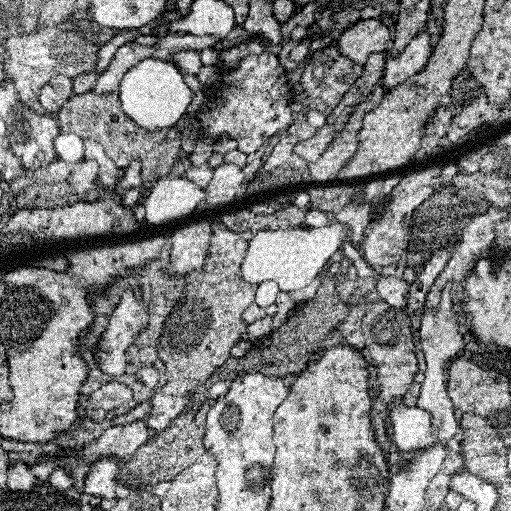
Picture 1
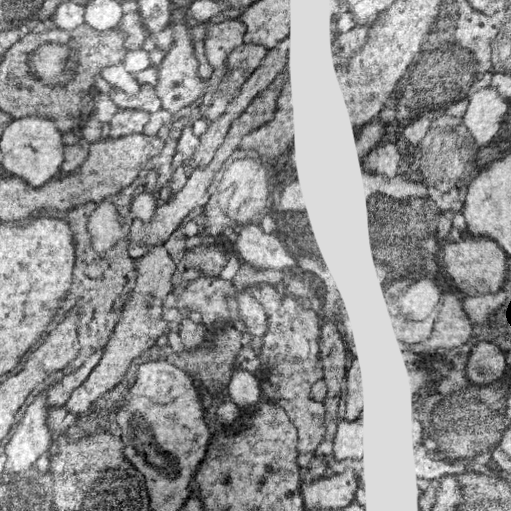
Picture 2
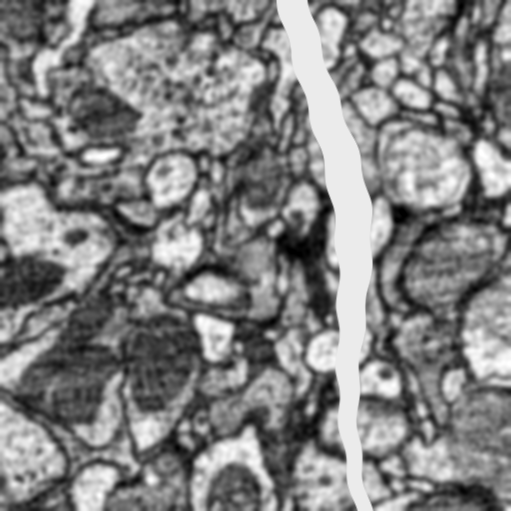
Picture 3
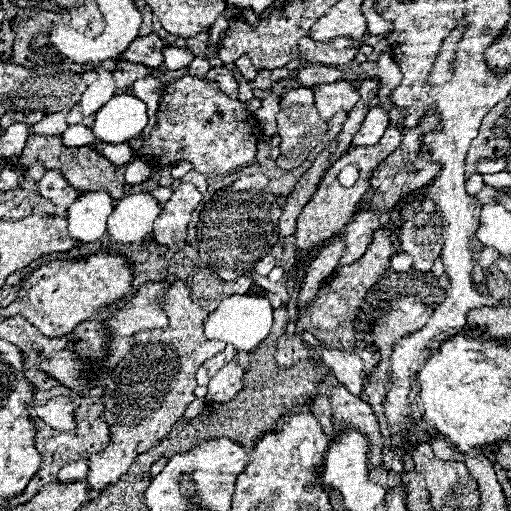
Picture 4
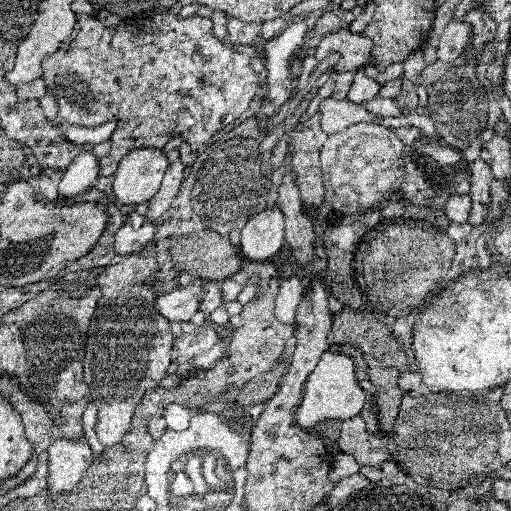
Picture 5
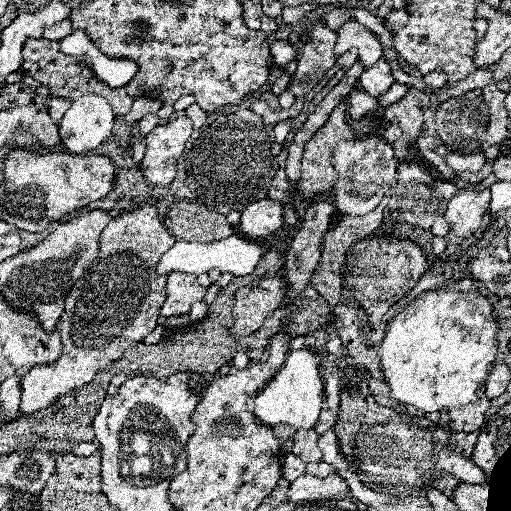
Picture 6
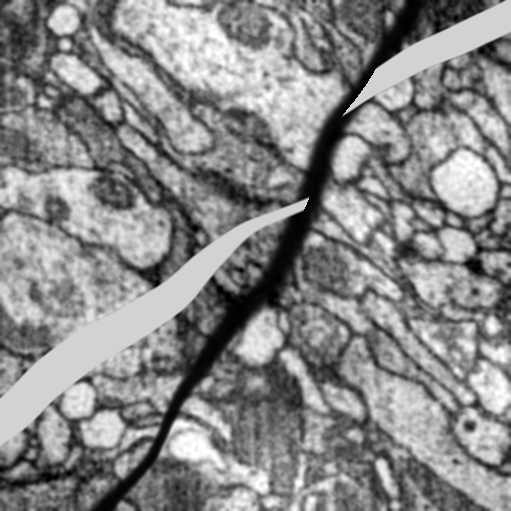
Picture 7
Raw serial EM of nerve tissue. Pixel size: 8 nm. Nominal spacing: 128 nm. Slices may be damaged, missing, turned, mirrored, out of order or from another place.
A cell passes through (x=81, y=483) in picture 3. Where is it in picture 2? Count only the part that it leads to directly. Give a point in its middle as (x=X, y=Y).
(x=142, y=322)

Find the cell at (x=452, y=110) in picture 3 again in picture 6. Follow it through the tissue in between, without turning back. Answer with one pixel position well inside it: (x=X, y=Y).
(x=362, y=104)

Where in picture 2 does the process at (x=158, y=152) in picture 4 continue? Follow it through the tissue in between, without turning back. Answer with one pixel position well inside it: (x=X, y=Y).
(x=180, y=88)

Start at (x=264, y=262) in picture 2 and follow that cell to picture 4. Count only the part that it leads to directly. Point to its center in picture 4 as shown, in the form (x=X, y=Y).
(x=245, y=322)

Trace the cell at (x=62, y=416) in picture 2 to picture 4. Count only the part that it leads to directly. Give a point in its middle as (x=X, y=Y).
(x=56, y=502)

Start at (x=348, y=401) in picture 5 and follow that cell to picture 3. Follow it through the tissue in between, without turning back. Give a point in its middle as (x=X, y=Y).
(x=377, y=379)

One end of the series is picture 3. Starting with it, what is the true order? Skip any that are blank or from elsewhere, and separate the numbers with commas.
3, 5, 6, 4, 1, 7, 2

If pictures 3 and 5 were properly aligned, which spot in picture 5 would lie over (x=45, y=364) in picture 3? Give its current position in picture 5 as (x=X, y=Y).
(x=14, y=346)

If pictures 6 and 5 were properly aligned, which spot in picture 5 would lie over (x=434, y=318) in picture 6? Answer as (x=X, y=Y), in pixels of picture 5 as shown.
(x=461, y=308)

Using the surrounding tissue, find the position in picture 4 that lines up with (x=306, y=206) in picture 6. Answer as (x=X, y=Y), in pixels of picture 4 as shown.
(x=309, y=262)

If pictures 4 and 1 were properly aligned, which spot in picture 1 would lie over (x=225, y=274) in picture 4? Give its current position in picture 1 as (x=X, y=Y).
(x=263, y=214)

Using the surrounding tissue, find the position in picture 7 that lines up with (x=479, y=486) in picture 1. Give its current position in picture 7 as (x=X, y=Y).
(x=48, y=473)

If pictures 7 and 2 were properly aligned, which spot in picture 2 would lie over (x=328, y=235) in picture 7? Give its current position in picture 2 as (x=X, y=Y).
(x=160, y=173)

